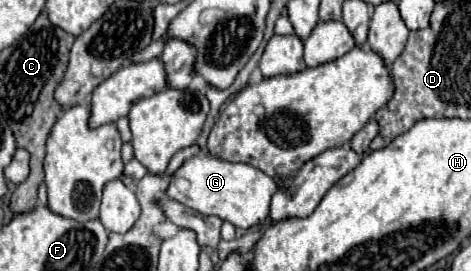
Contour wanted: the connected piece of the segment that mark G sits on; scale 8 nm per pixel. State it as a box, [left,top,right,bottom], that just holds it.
[166,153,276,229]

